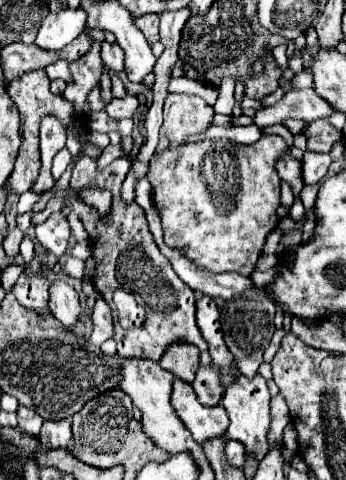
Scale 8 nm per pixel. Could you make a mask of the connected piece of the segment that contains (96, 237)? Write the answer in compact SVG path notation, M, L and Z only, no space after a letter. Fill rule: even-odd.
M82 157L78 167L72 171L70 187L80 189L84 185L110 189L114 195L114 211L110 211L110 227L106 223L98 223L98 217L90 207L78 203L78 199L70 199L68 207L80 217L84 229L88 231L88 239L92 241L92 257L96 257L96 271L92 277L94 287L104 297L108 305L112 305L112 293L116 289L126 289L136 299L140 299L142 307L150 307L156 313L146 313L146 323L136 331L122 331L122 337L114 337L118 343L118 355L122 359L152 359L160 361L164 351L172 343L190 343L200 351L208 351L208 343L202 339L196 319L194 319L194 291L174 273L170 261L156 247L152 233L148 231L148 223L144 217L144 209L136 203L126 203L122 199L120 187L128 175L128 161L116 159L110 167L98 171L96 159ZM142 331L148 331L148 337L140 337Z

